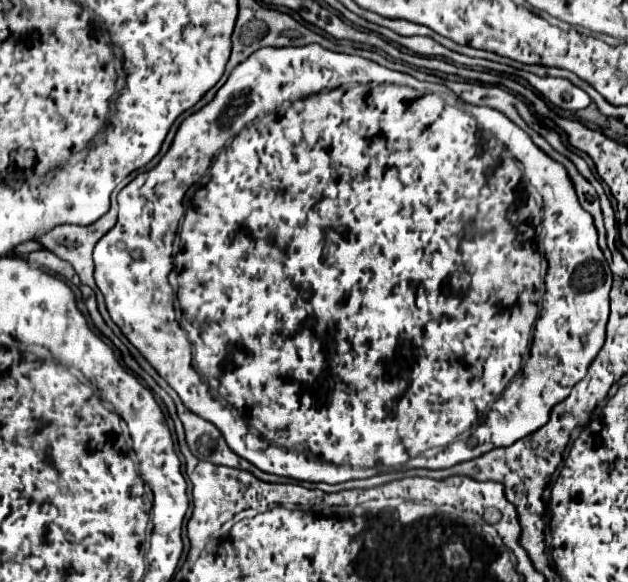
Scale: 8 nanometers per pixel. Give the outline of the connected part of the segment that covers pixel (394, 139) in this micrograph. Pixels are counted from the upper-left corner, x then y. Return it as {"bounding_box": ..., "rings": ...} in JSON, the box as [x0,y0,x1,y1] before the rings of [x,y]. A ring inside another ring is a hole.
{"bounding_box":[93,44,611,484],"rings":[[[309,44],[305,48],[261,48],[261,52],[255,52],[253,56],[249,56],[249,60],[245,60],[245,64],[239,64],[229,80],[219,88],[219,92],[215,94],[215,98],[203,106],[197,114],[191,114],[187,120],[183,120],[183,126],[179,126],[175,142],[171,144],[169,152],[161,158],[161,162],[147,170],[137,174],[137,178],[133,182],[129,182],[117,196],[119,206],[117,224],[97,242],[95,252],[93,252],[93,260],[95,260],[95,282],[101,290],[101,294],[105,296],[105,304],[107,310],[111,314],[111,320],[119,326],[119,330],[125,334],[125,338],[143,354],[143,358],[157,370],[157,374],[161,378],[167,380],[167,384],[179,394],[181,402],[195,412],[197,416],[201,416],[203,420],[215,424],[219,428],[219,432],[223,434],[225,442],[229,444],[229,448],[249,460],[253,466],[257,466],[263,472],[269,474],[277,474],[277,476],[287,476],[287,478],[295,478],[295,480],[303,480],[303,482],[324,482],[327,484],[338,484],[345,481],[353,480],[353,478],[371,478],[375,474],[387,471],[401,471],[413,468],[424,468],[429,470],[439,470],[439,468],[451,468],[459,462],[465,460],[473,460],[493,448],[503,448],[503,446],[511,446],[517,440],[525,438],[527,434],[531,434],[533,430],[541,428],[547,424],[551,408],[559,402],[563,402],[573,386],[585,378],[589,364],[593,362],[593,358],[599,354],[599,350],[603,348],[605,342],[605,324],[609,318],[609,290],[611,290],[611,270],[603,258],[603,252],[597,246],[597,230],[593,226],[591,216],[581,210],[581,204],[577,200],[575,188],[571,178],[567,176],[567,170],[555,162],[553,158],[549,158],[543,150],[539,150],[531,138],[519,128],[515,126],[505,114],[493,110],[493,108],[483,108],[483,106],[471,106],[469,110],[461,110],[461,100],[449,88],[443,84],[435,84],[429,82],[419,81],[411,76],[411,84],[408,82],[408,74],[401,74],[401,72],[393,72],[387,70],[367,58],[361,56],[349,56],[349,54],[337,54],[331,50],[325,50],[317,44]],[[225,108],[239,108],[237,116],[231,120],[229,126],[221,126],[221,114]],[[199,126],[205,126],[205,138],[199,136]],[[209,174],[209,180],[203,186],[193,188],[201,176]],[[527,184],[531,184],[541,200],[543,200],[543,208],[539,210],[539,206],[535,204],[535,200],[529,196],[527,192]],[[179,234],[181,246],[179,252],[173,258],[173,240]],[[541,258],[547,258],[547,274],[545,274],[545,288],[543,288],[543,280],[539,276],[539,262]],[[177,262],[177,296],[181,296],[181,312],[177,312],[175,308],[175,300],[173,300],[173,286],[169,282],[169,272],[175,268]],[[323,388],[333,388],[335,390],[335,398],[319,398],[323,396]],[[499,396],[505,396],[505,400],[501,400],[501,410],[499,412],[491,412],[491,406],[495,404],[495,400]]]}

